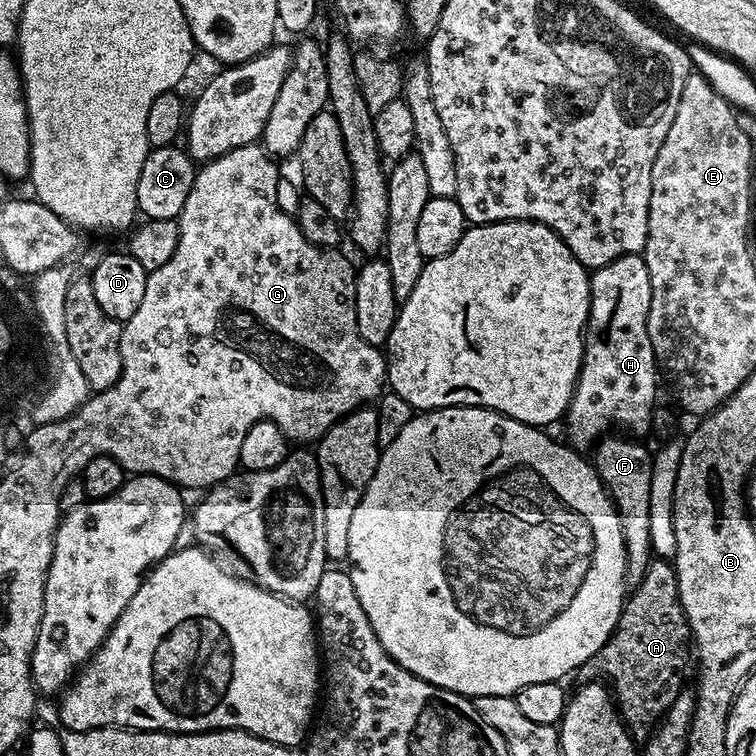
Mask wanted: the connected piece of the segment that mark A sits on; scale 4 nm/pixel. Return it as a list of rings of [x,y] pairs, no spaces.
[[[654,558],[648,563],[646,574],[639,584],[631,589],[630,595],[625,599],[624,609],[610,638],[604,643],[602,650],[598,650],[598,654],[585,662],[578,672],[579,675],[584,675],[585,681],[603,682],[607,685],[616,701],[625,728],[637,741],[644,742],[656,731],[656,725],[664,719],[674,698],[678,698],[678,694],[685,691],[684,675],[688,672],[688,660],[690,664],[690,649],[693,644],[692,631],[680,605],[675,567],[667,559]]]

